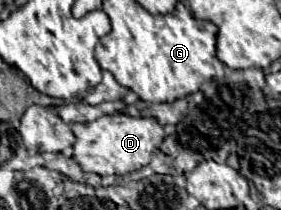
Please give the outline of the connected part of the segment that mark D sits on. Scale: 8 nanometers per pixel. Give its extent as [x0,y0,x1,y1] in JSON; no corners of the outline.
[71,112,165,174]

